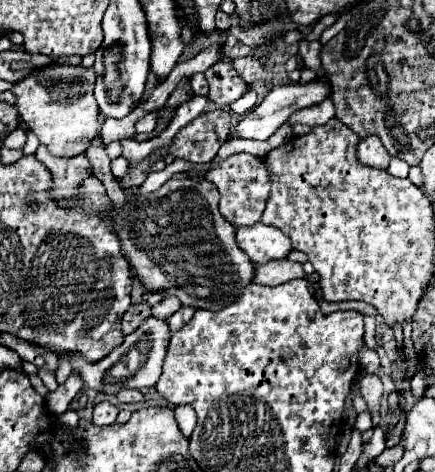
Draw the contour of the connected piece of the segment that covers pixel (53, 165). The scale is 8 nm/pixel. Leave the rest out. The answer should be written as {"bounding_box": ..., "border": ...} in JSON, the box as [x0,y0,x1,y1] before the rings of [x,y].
{"bounding_box":[36,146,92,204],"border":[[[46,146],[36,150],[36,158],[50,170],[54,176],[54,188],[50,188],[50,198],[62,200],[62,204],[74,204],[74,196],[78,196],[78,184],[92,176],[90,160],[82,156],[74,158],[56,158],[48,152]]]}

